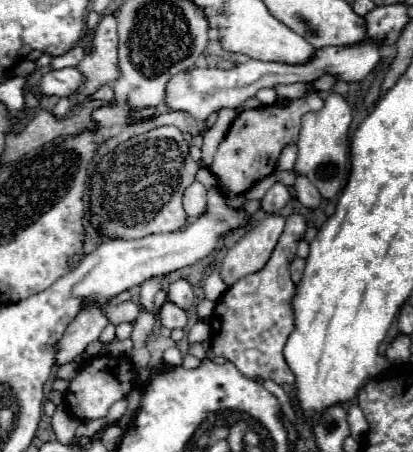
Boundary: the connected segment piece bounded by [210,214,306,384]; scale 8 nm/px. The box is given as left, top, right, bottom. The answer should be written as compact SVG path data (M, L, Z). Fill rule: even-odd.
M292 214L286 218L284 232L268 260L268 264L250 276L244 276L234 286L230 286L210 316L210 348L212 354L224 356L232 362L242 376L256 380L274 380L276 384L292 384L294 374L288 368L282 348L288 334L294 330L294 316L290 300L294 296L294 282L290 278L290 262L296 256L300 238L306 232L306 218Z

